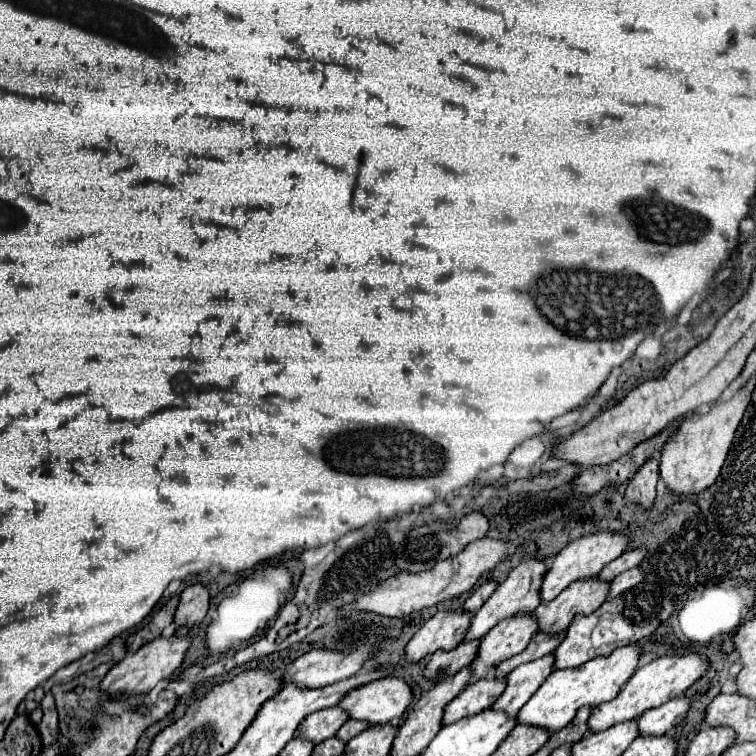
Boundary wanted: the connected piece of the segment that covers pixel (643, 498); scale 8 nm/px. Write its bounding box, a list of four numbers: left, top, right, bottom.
[626,458,658,508]

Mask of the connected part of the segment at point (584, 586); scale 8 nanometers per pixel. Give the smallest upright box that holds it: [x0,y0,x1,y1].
[534,576,610,632]

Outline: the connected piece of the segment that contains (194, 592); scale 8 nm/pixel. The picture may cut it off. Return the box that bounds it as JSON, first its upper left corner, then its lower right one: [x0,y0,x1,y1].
[174,584,210,626]

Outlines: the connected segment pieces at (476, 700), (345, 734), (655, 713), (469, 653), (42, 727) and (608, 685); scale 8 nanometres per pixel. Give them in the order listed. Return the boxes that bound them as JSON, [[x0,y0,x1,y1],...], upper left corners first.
[[444,676,506,724],[338,720,370,742],[638,696,692,736],[426,640,480,678],[38,692,58,744],[518,644,642,732]]

